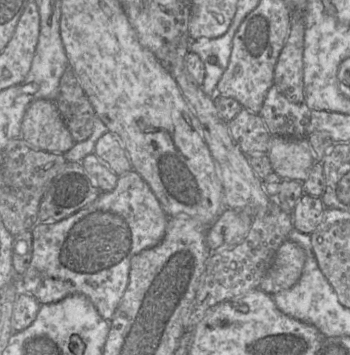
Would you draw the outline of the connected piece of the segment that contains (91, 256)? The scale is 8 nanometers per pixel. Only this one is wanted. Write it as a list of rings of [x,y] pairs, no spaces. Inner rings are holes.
[[[132,169],[118,177],[112,191],[101,192],[95,201],[71,216],[57,222],[38,222],[32,228],[31,262],[25,273],[16,277],[20,291],[32,295],[40,305],[58,302],[70,295],[83,295],[110,322],[128,285],[131,258],[160,243],[168,218],[148,184]]]

